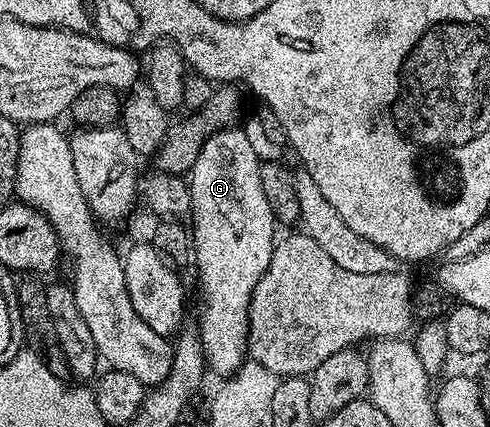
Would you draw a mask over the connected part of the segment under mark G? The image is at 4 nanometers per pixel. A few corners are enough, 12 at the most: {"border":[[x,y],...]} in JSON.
{"border":[[243,128],[188,172],[207,368],[247,358],[278,223]]}

